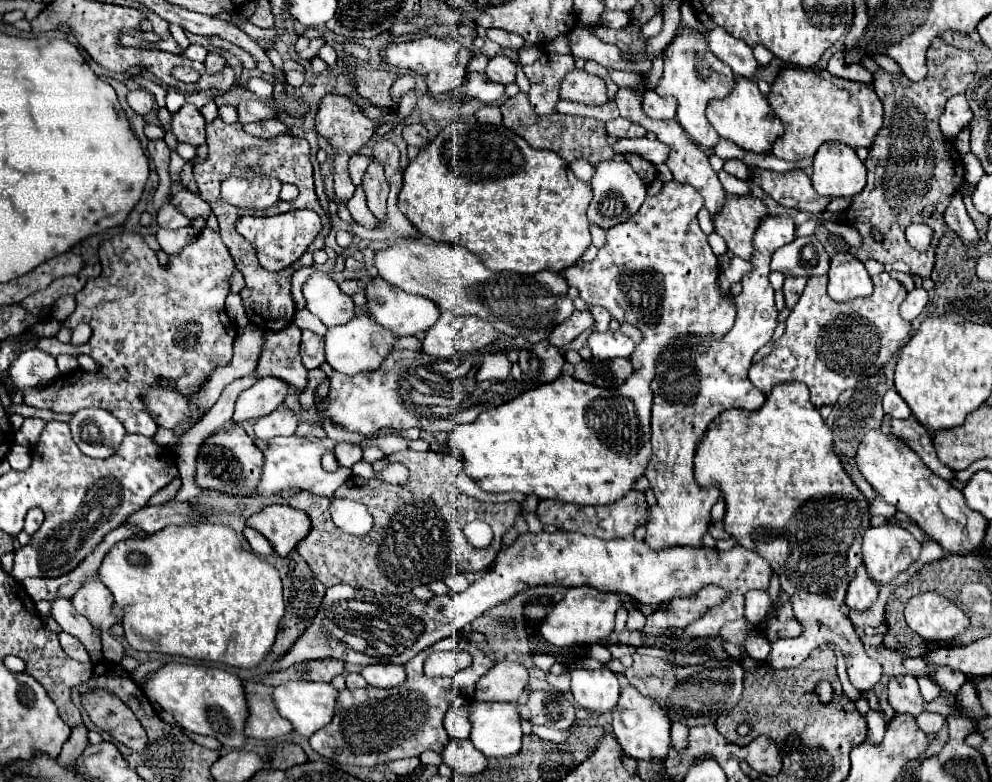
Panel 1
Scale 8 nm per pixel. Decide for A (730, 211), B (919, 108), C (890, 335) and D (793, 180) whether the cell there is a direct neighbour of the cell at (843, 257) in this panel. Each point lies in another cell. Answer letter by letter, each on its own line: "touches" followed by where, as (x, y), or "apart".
A: apart
B: touches (852, 253)
C: touches (852, 298)
D: apart

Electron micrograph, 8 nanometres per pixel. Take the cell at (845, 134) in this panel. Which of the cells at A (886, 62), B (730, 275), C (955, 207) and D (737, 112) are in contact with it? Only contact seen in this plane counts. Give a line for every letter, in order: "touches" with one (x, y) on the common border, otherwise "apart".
A: apart
B: apart
C: apart
D: touches (779, 120)

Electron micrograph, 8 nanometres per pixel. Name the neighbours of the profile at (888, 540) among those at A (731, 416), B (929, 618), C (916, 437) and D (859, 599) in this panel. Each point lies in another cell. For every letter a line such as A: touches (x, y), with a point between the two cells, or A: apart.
A: touches (861, 545)
B: apart
C: apart
D: touches (868, 575)

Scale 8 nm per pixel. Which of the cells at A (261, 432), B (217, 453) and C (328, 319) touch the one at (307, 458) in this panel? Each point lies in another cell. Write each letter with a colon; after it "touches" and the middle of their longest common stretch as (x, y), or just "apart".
A: touches (281, 436)
B: touches (260, 472)
C: apart

